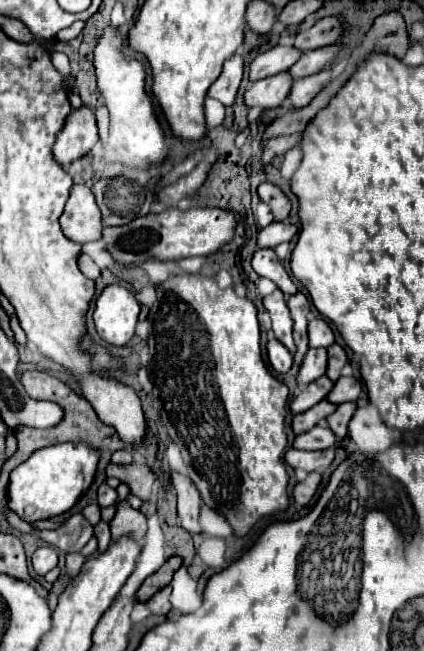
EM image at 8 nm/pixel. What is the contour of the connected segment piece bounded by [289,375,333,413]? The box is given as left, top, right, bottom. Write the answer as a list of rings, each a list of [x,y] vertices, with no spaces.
[[[327,375],[319,377],[317,381],[309,383],[299,395],[295,395],[289,403],[289,409],[291,413],[303,413],[305,409],[311,409],[313,405],[317,405],[321,399],[327,397],[327,393],[331,391],[333,387],[333,381],[329,381]]]

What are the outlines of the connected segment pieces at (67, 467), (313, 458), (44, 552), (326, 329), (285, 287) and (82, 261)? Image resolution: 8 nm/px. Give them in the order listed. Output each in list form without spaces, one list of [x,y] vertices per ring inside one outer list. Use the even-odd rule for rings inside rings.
[[[57,443],[51,447],[43,447],[11,473],[7,505],[27,523],[57,517],[69,511],[89,489],[95,477],[97,463],[99,451],[85,443]]]
[[[287,449],[285,453],[285,463],[293,469],[301,467],[307,473],[311,471],[323,471],[331,465],[335,457],[335,449],[323,449],[323,451],[297,451],[297,449]]]
[[[39,547],[33,553],[31,563],[33,563],[33,569],[35,569],[37,575],[45,575],[51,569],[57,567],[57,551],[55,549],[49,549],[49,547]]]
[[[323,319],[309,321],[309,347],[329,347],[333,345],[333,331]]]
[[[257,249],[255,255],[253,255],[253,261],[251,261],[255,273],[259,277],[267,277],[271,279],[285,295],[293,295],[297,293],[297,287],[295,283],[291,281],[289,273],[283,269],[281,261],[277,259],[275,251],[273,249]]]
[[[81,255],[81,257],[79,257],[79,269],[83,271],[85,277],[89,277],[89,279],[93,279],[93,281],[101,275],[101,269],[97,267],[97,263],[95,263],[89,255]]]

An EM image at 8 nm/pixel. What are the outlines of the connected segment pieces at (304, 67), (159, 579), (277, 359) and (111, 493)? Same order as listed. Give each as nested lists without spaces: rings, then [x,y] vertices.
[[[329,45],[329,47],[321,47],[315,51],[307,51],[301,55],[301,59],[289,69],[289,75],[293,79],[301,79],[301,77],[309,77],[319,73],[327,63],[331,63],[335,59],[339,51],[339,45]]]
[[[171,557],[159,571],[155,571],[153,575],[149,575],[149,577],[141,583],[141,587],[139,587],[137,593],[135,593],[137,601],[139,601],[139,603],[147,603],[149,597],[153,597],[157,591],[161,591],[163,587],[167,587],[167,585],[171,583],[171,579],[173,579],[173,573],[175,573],[179,567],[181,567],[181,559],[179,559],[179,557]]]
[[[269,339],[269,343],[267,343],[267,357],[269,357],[271,367],[277,373],[285,373],[293,365],[293,355],[277,339]]]
[[[103,483],[103,485],[99,485],[99,497],[97,499],[99,499],[101,507],[109,507],[117,501],[117,491],[111,489],[107,483]]]

